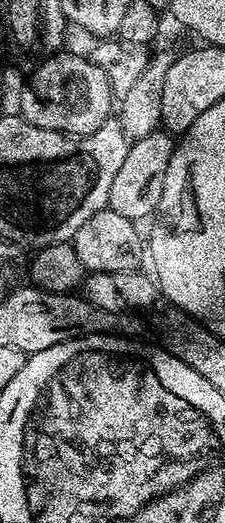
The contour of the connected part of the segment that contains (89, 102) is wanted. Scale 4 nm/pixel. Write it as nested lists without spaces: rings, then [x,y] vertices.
[[[57,50],[26,79],[20,115],[43,130],[66,132],[68,136],[90,136],[110,119],[115,97],[107,74],[88,55],[76,56]]]

